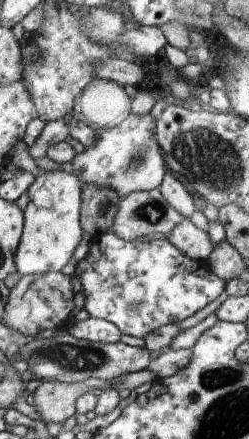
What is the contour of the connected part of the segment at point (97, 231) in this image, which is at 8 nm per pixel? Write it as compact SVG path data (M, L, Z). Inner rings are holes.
M87 182L82 186L82 196L83 231L90 233L93 237L111 232L122 196L110 187L100 187L100 185Z

